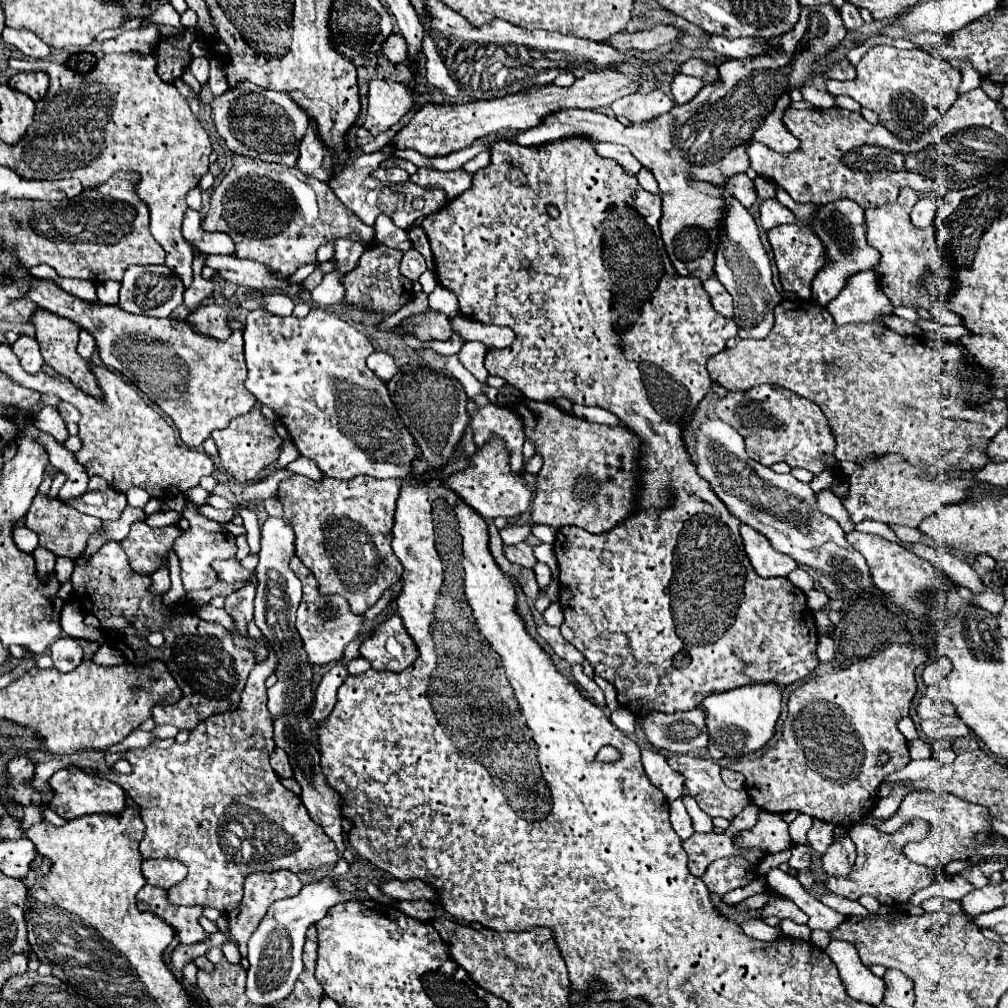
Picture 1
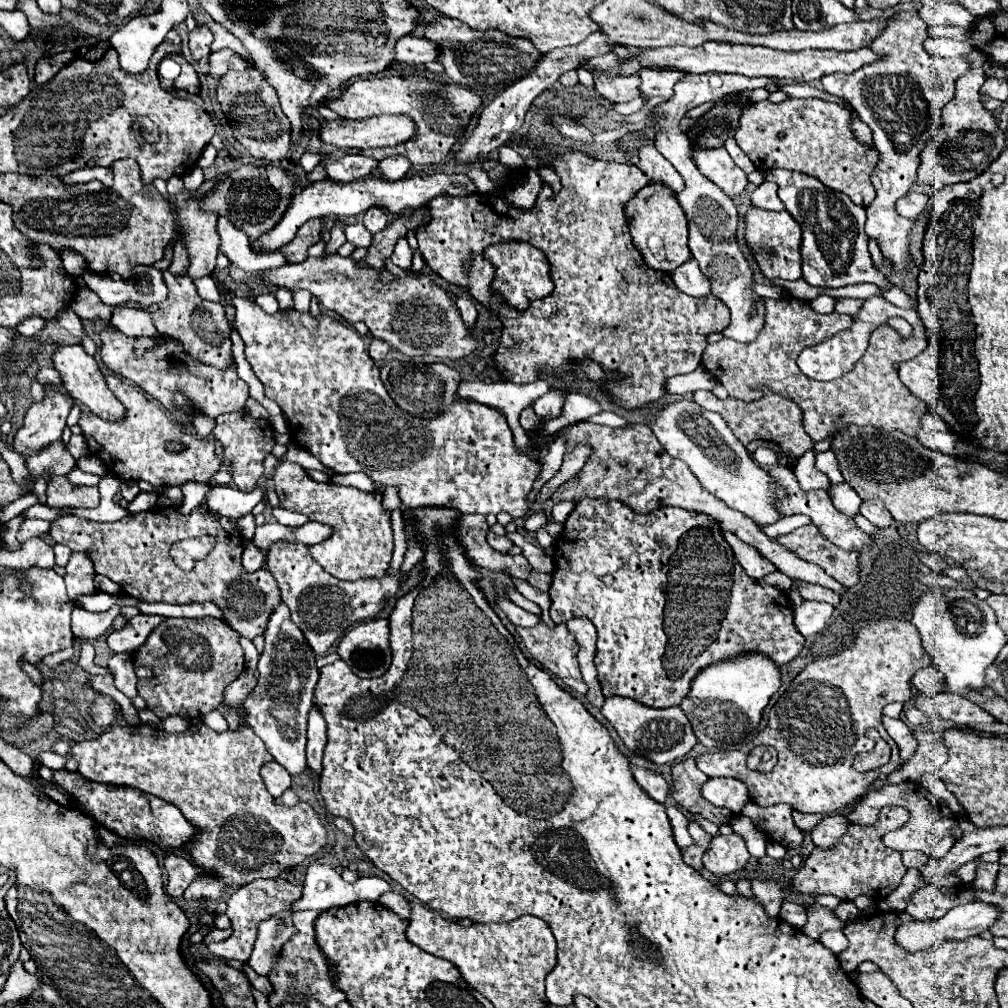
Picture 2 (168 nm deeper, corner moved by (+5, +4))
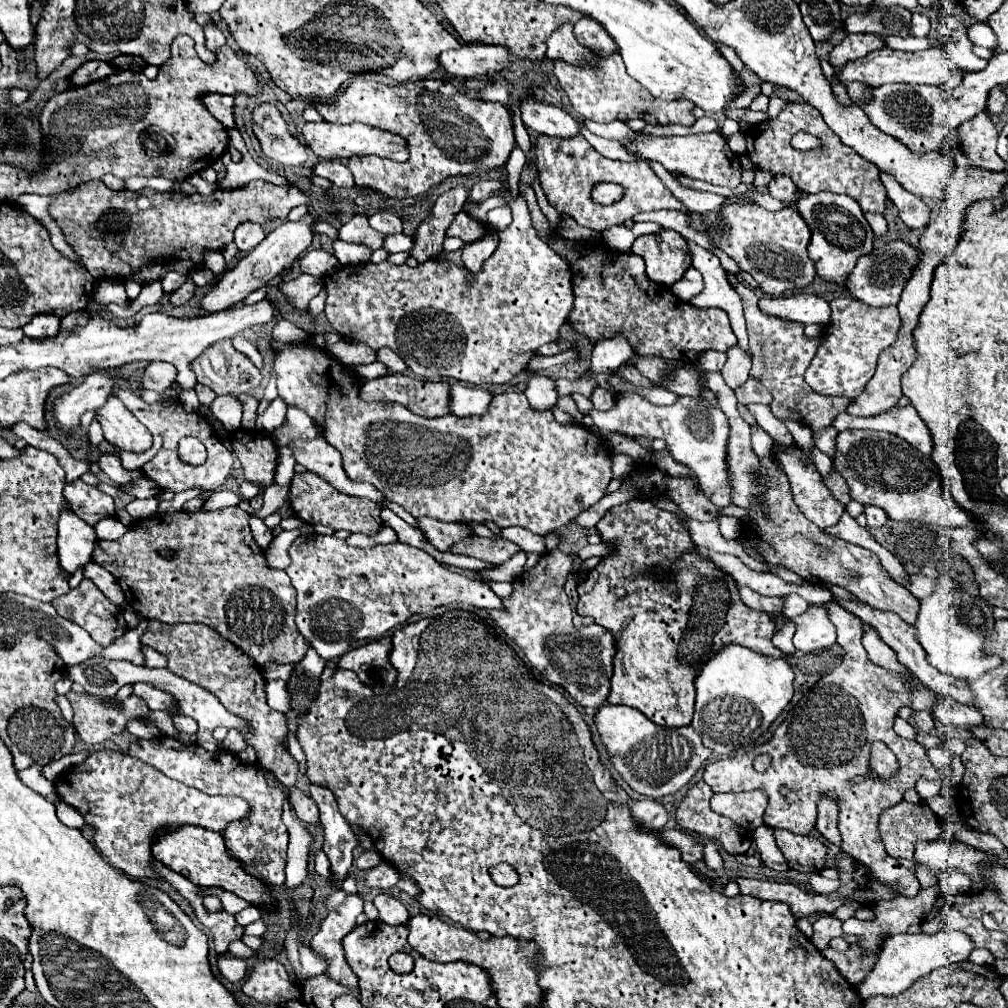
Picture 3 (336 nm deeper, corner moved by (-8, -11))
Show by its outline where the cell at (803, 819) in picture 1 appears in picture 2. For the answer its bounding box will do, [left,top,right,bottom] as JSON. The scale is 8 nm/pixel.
[742,802,802,850]

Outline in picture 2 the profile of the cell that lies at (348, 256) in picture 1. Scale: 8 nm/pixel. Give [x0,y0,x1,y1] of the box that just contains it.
[346,224,372,248]

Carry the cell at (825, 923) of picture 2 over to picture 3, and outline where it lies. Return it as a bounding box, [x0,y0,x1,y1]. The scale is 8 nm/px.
[811,915,857,949]

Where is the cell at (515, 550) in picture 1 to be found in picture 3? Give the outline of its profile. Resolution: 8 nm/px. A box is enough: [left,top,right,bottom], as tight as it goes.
[449,535,521,563]

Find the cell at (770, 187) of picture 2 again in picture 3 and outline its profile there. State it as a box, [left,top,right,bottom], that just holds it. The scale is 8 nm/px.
[769,175,797,201]

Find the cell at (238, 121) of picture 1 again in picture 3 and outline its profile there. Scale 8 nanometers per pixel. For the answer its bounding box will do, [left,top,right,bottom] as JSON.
[253,103,307,167]

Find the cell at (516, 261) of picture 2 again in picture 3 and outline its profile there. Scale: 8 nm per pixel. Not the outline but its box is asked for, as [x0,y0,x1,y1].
[325,195,575,385]

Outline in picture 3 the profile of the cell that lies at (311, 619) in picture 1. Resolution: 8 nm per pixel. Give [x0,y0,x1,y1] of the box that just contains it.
[285,535,501,661]

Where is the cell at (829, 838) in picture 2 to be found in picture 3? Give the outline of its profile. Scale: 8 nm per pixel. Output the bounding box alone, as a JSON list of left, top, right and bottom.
[815,797,841,843]

